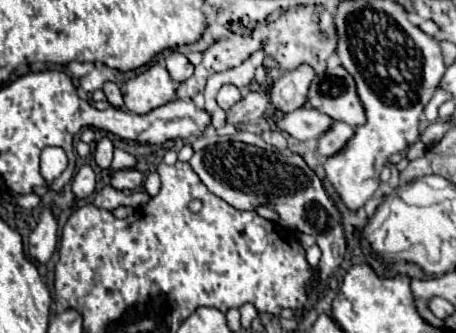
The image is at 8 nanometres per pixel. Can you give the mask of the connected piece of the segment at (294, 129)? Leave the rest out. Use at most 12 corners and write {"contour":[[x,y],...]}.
{"contour":[[273,109],[271,119],[299,141],[315,141],[333,119],[299,109]]}

